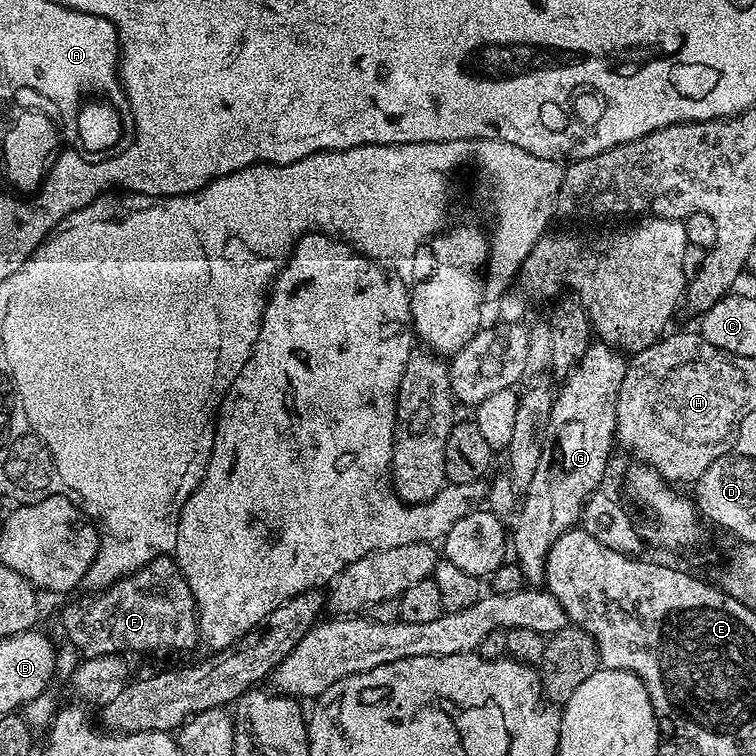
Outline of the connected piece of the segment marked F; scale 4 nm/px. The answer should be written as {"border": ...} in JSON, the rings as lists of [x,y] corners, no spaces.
{"border":[[[159,556],[157,559],[150,561],[146,566],[133,572],[129,576],[125,576],[120,580],[116,580],[103,592],[90,592],[90,595],[82,597],[80,600],[74,601],[68,605],[63,616],[62,624],[64,630],[71,642],[70,645],[77,653],[78,651],[85,659],[92,659],[100,656],[113,656],[117,654],[129,654],[128,652],[182,652],[192,649],[195,644],[199,643],[199,620],[197,618],[196,603],[194,602],[193,591],[190,590],[189,582],[183,574],[180,567],[175,562],[173,557]]]}

